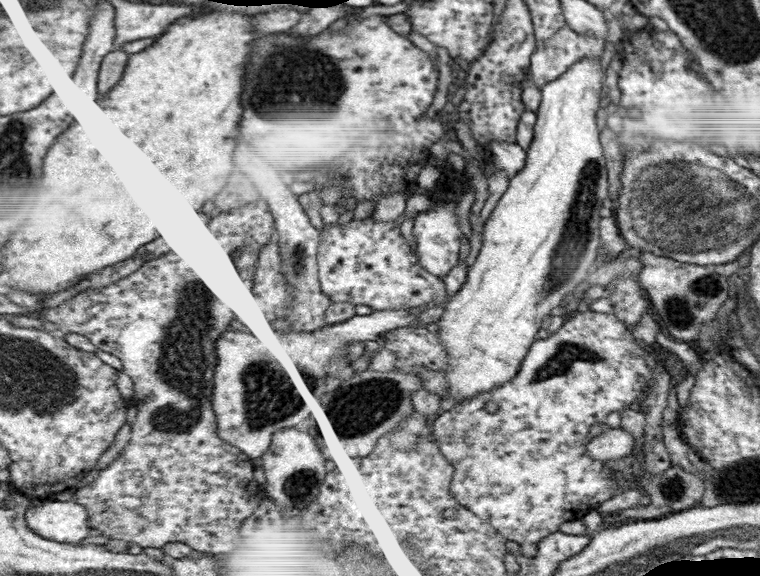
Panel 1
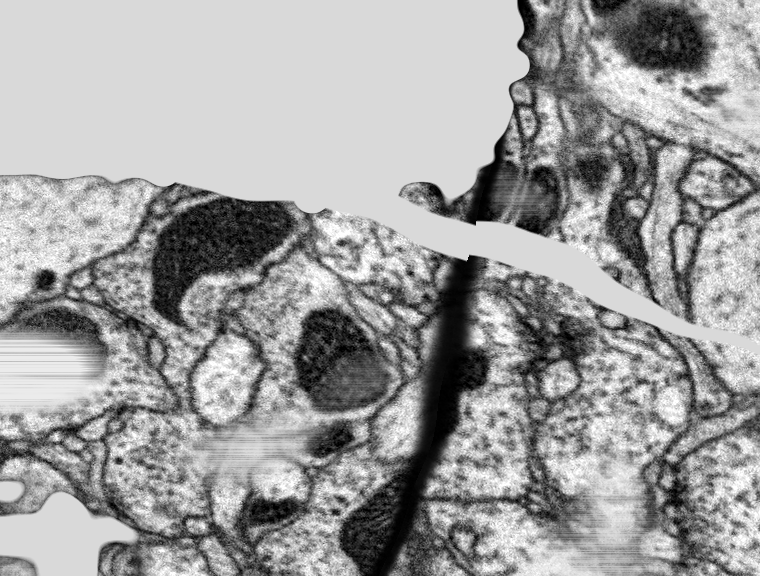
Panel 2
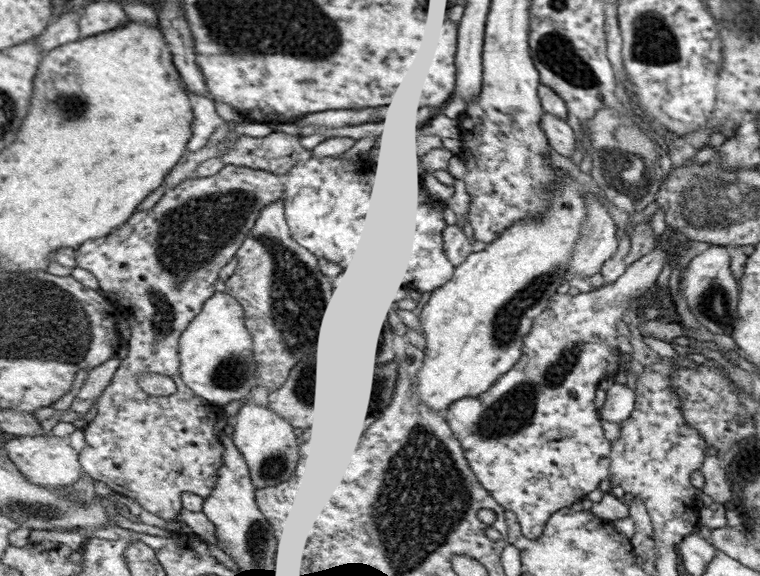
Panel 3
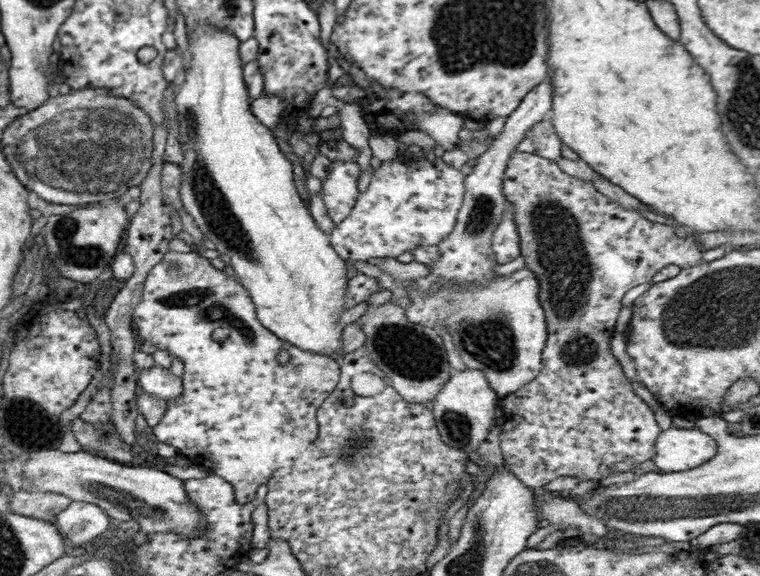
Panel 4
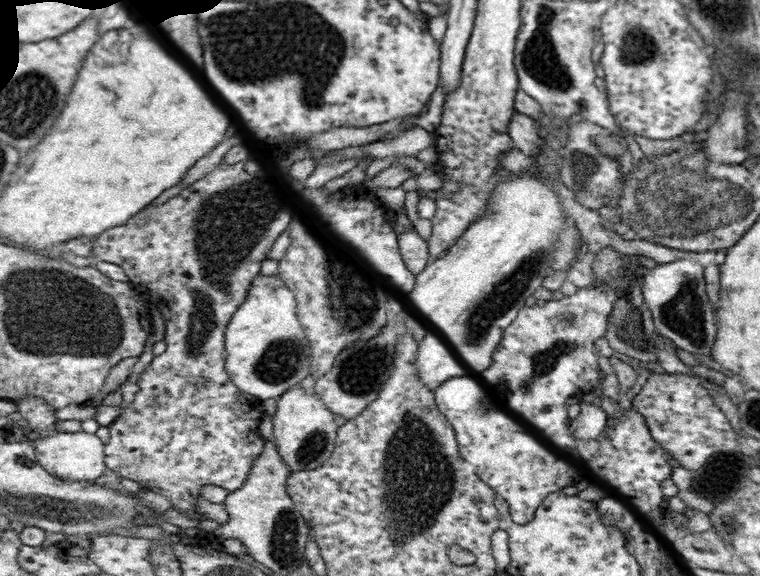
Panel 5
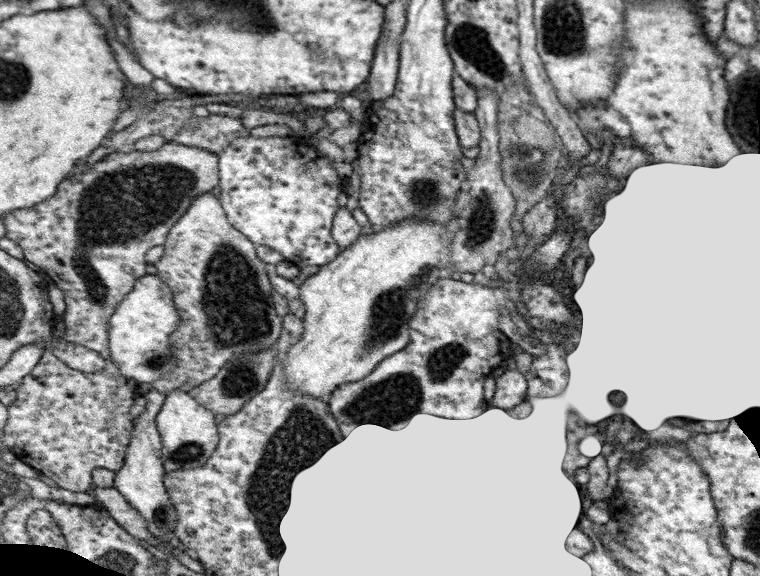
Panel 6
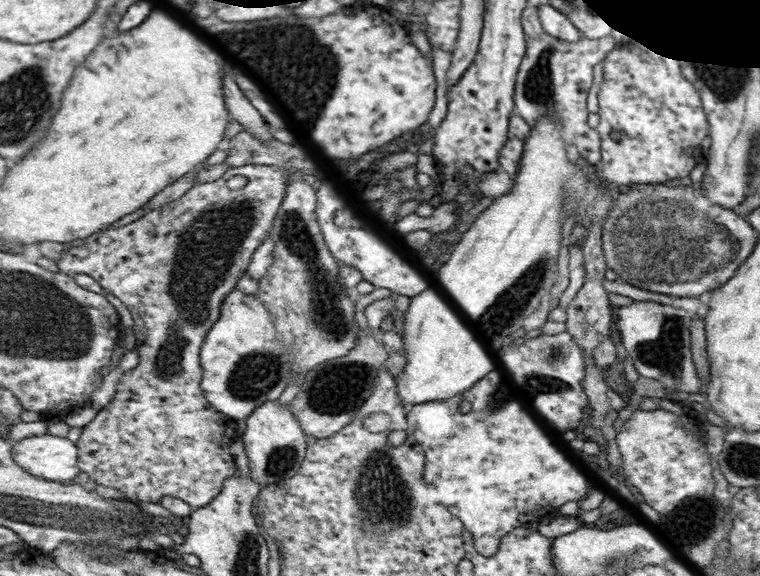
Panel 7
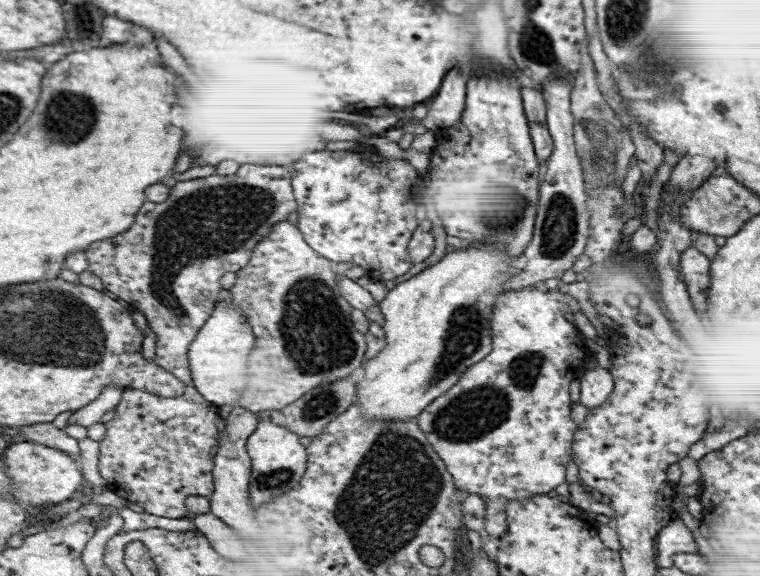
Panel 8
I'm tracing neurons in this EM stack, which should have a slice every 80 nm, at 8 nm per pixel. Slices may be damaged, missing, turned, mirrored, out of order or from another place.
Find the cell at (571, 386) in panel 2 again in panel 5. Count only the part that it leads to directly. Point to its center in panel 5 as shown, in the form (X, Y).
(591, 420)

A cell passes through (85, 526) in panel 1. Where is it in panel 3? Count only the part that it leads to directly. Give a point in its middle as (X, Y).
(51, 462)

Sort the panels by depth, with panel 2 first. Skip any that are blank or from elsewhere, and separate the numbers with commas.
2, 8, 6, 3, 5, 7, 4, 1

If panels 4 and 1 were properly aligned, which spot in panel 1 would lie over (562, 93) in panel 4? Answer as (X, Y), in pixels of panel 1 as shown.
(215, 142)

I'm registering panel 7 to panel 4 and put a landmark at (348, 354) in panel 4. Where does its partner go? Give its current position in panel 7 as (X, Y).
(403, 394)

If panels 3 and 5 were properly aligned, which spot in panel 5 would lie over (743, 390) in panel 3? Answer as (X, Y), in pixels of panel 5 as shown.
(714, 405)

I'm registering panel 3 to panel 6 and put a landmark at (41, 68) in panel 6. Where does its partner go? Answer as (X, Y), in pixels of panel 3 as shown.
(95, 95)

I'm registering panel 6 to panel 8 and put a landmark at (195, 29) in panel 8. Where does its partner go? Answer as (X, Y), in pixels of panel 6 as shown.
(127, 3)

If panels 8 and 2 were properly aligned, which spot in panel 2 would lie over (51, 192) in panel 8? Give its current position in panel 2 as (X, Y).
(54, 208)

